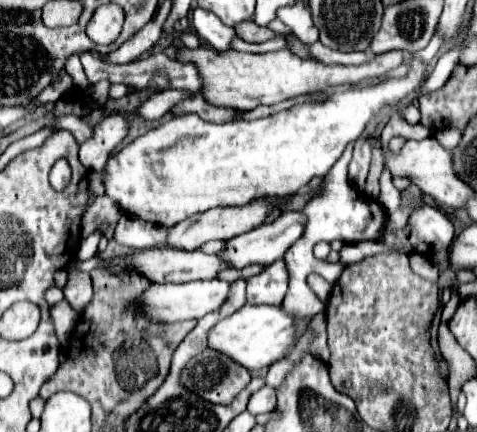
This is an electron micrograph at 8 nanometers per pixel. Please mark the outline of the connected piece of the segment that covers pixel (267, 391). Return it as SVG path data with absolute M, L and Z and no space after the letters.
M263 386L261 390L257 390L257 392L249 398L247 410L249 410L251 414L265 414L265 412L271 412L273 406L275 406L275 388Z

